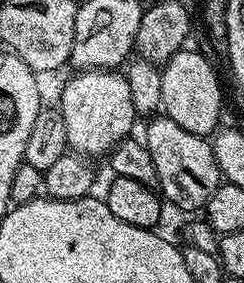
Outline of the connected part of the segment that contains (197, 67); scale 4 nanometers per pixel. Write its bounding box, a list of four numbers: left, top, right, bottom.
[161,47,221,137]

